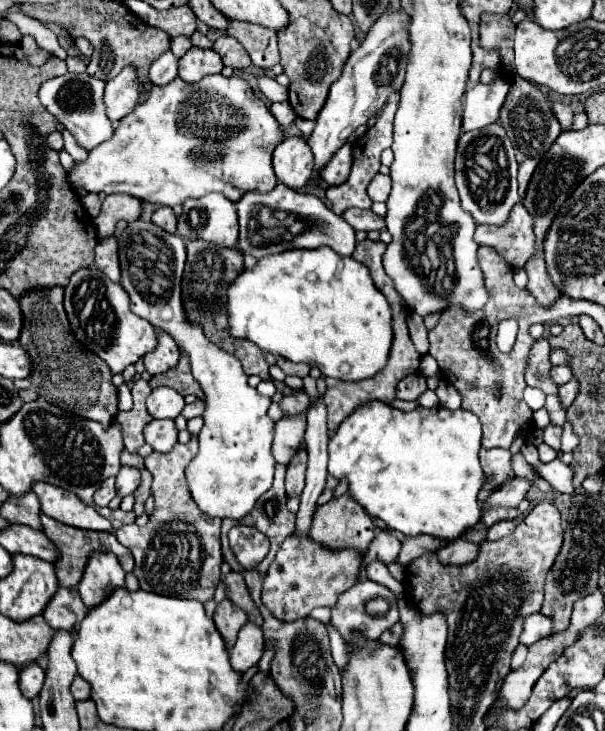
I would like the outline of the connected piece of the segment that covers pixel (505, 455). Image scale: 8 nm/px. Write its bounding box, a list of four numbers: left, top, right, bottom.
[478,448,514,502]

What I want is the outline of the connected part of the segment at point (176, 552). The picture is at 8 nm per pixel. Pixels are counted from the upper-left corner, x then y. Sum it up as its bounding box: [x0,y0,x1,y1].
[118,436,222,604]

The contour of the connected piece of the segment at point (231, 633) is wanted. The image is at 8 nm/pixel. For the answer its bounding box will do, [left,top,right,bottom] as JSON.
[214,600,246,650]

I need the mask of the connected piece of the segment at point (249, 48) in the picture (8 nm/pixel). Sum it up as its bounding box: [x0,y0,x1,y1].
[228,18,278,70]

